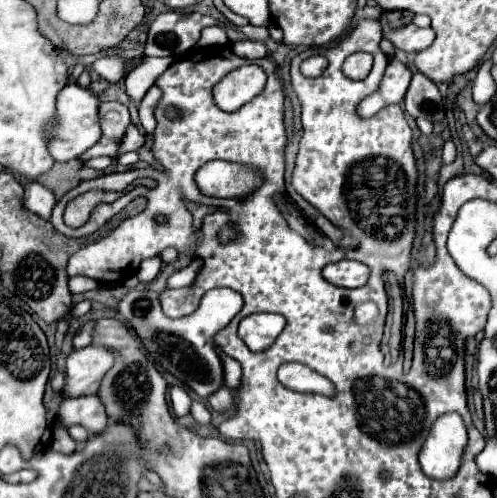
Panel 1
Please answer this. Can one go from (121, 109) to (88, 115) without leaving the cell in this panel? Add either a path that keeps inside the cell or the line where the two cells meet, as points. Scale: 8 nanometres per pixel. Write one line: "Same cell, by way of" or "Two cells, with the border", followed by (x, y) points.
Two cells, with the border (78, 159), (80, 154), (94, 146), (101, 138), (98, 114), (101, 101)

